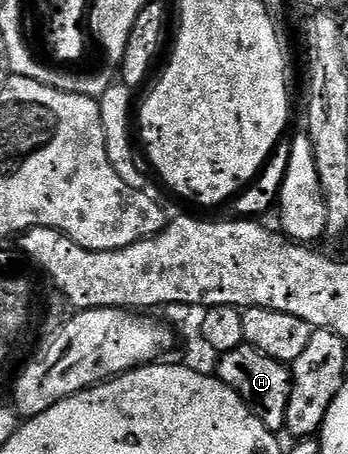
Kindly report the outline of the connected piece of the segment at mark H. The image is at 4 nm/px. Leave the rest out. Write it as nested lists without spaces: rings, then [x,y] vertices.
[[[244,342],[238,349],[230,349],[219,356],[220,364],[214,368],[215,374],[227,387],[234,389],[238,397],[266,425],[266,429],[280,433],[285,430],[286,409],[292,392],[292,372],[285,364],[266,357],[258,349]]]

